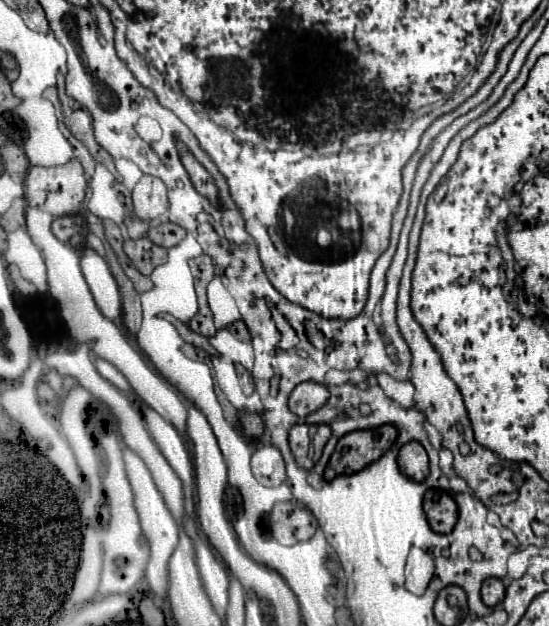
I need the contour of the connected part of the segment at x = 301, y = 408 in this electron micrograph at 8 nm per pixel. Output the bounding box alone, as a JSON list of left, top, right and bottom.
[289,383,329,417]

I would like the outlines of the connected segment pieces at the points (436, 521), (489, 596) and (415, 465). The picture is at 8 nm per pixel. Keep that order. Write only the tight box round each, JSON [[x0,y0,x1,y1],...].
[[423,489,457,533],[481,577,505,607],[399,441,429,481]]

